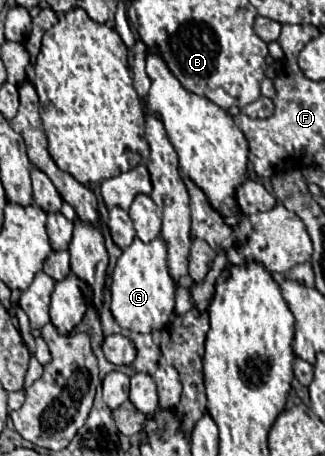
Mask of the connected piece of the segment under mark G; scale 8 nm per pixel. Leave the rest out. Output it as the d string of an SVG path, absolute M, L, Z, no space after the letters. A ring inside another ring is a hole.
M138 237L128 245L116 261L110 285L110 311L116 323L124 329L150 333L152 329L162 329L174 311L174 281L168 273L166 263L166 243L162 237L152 239L150 243L142 243Z

